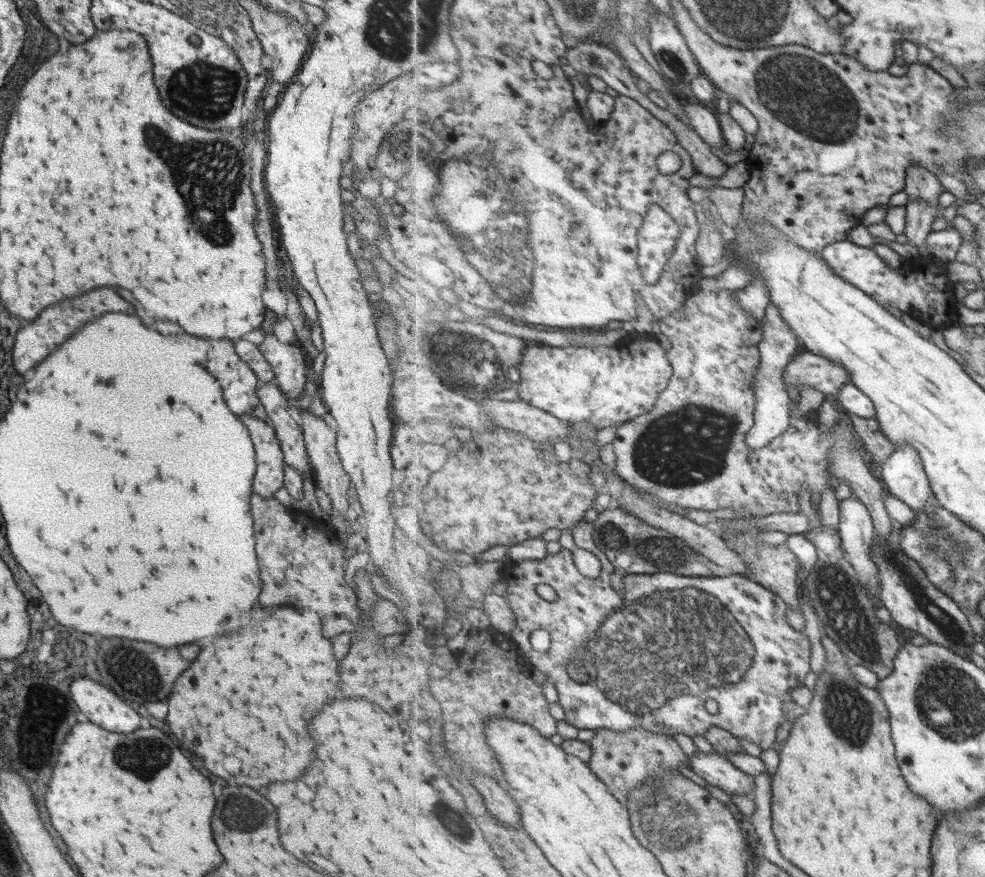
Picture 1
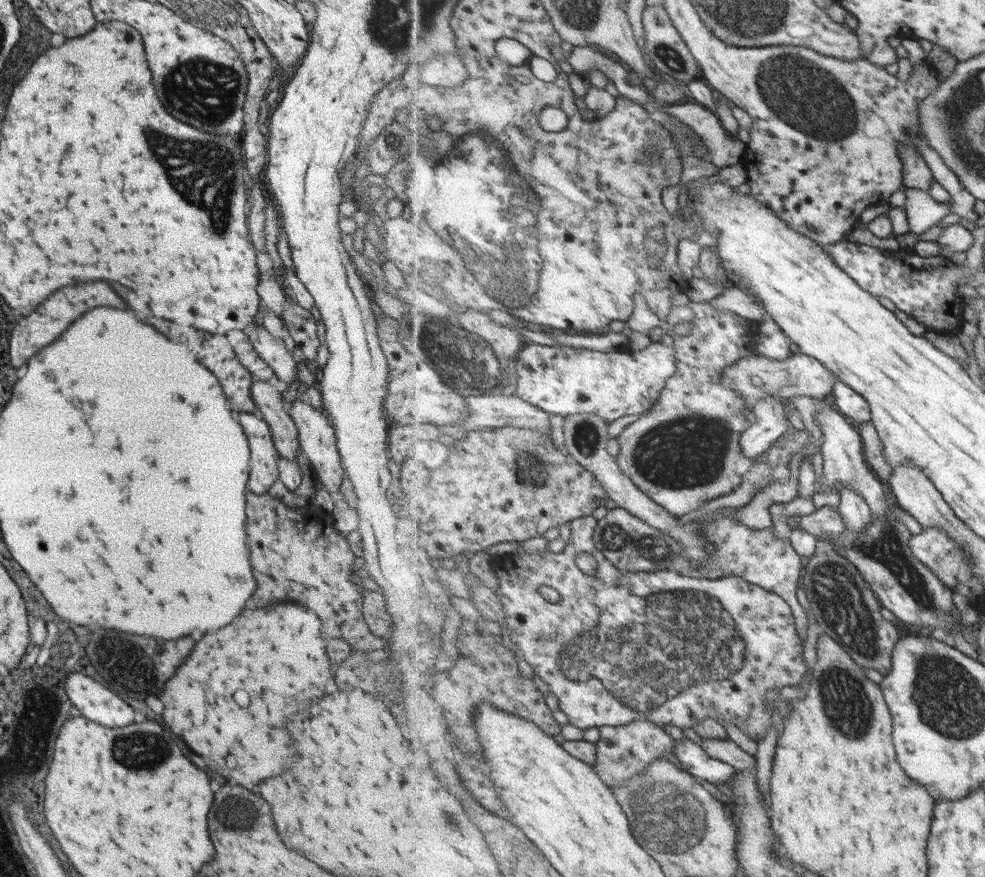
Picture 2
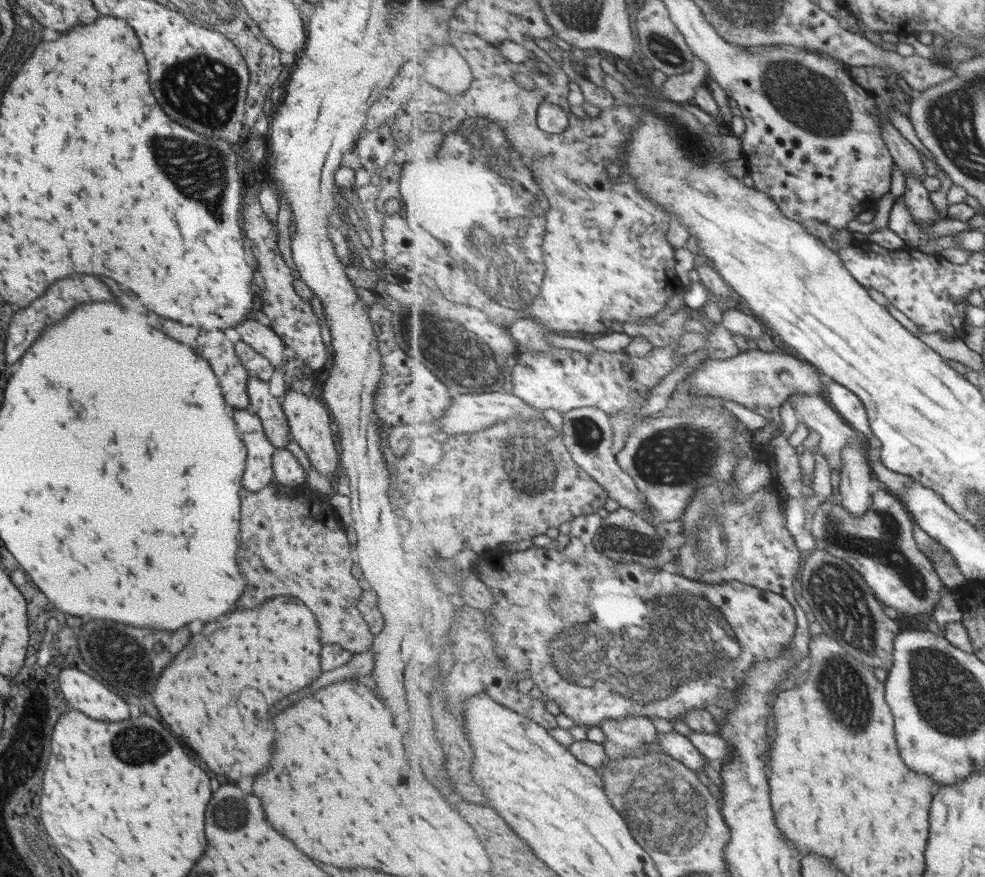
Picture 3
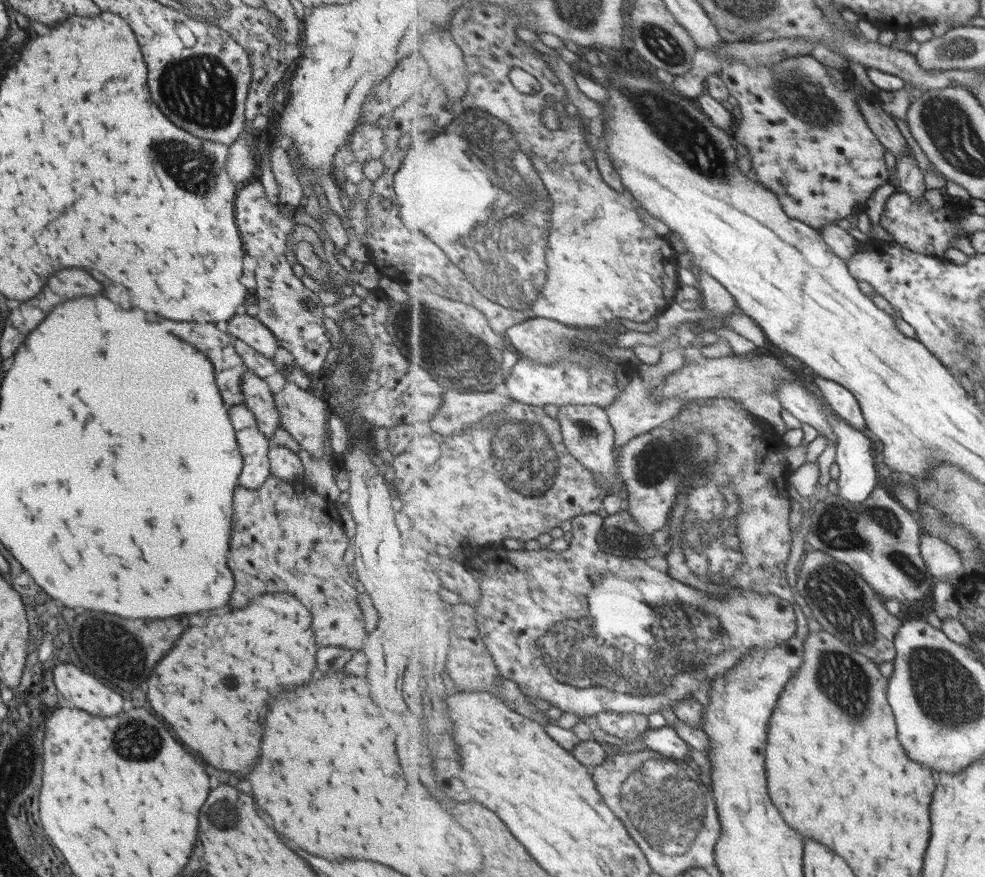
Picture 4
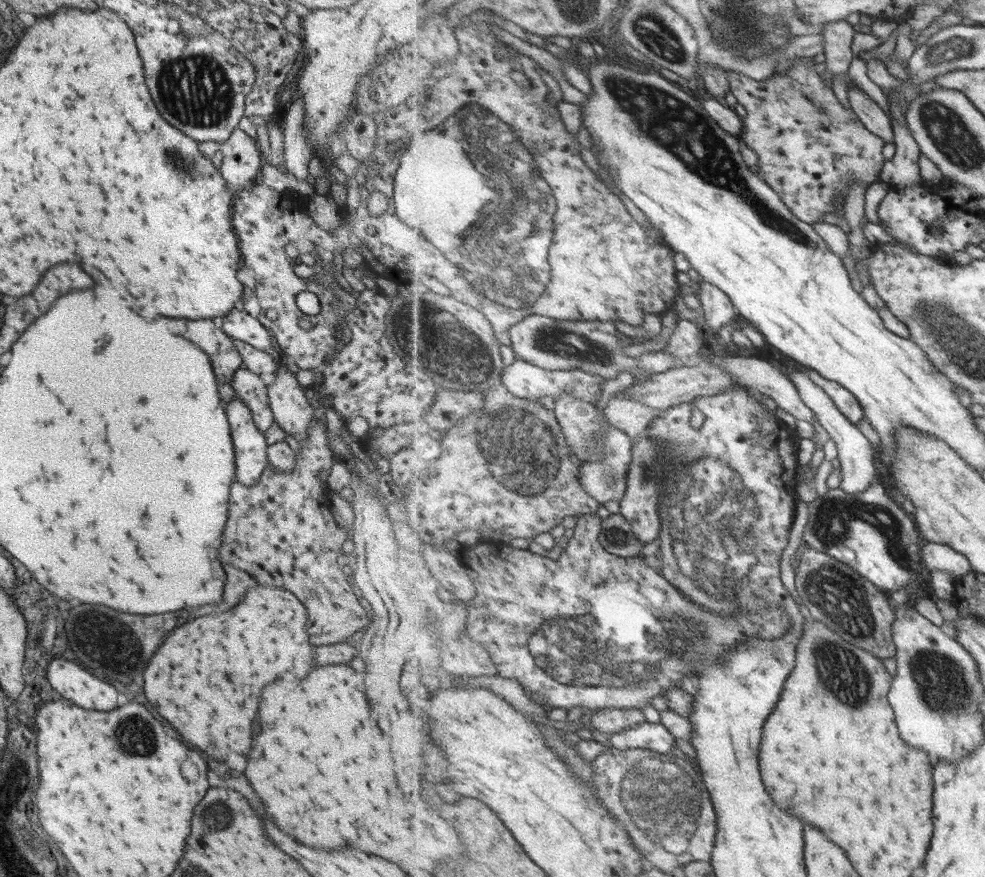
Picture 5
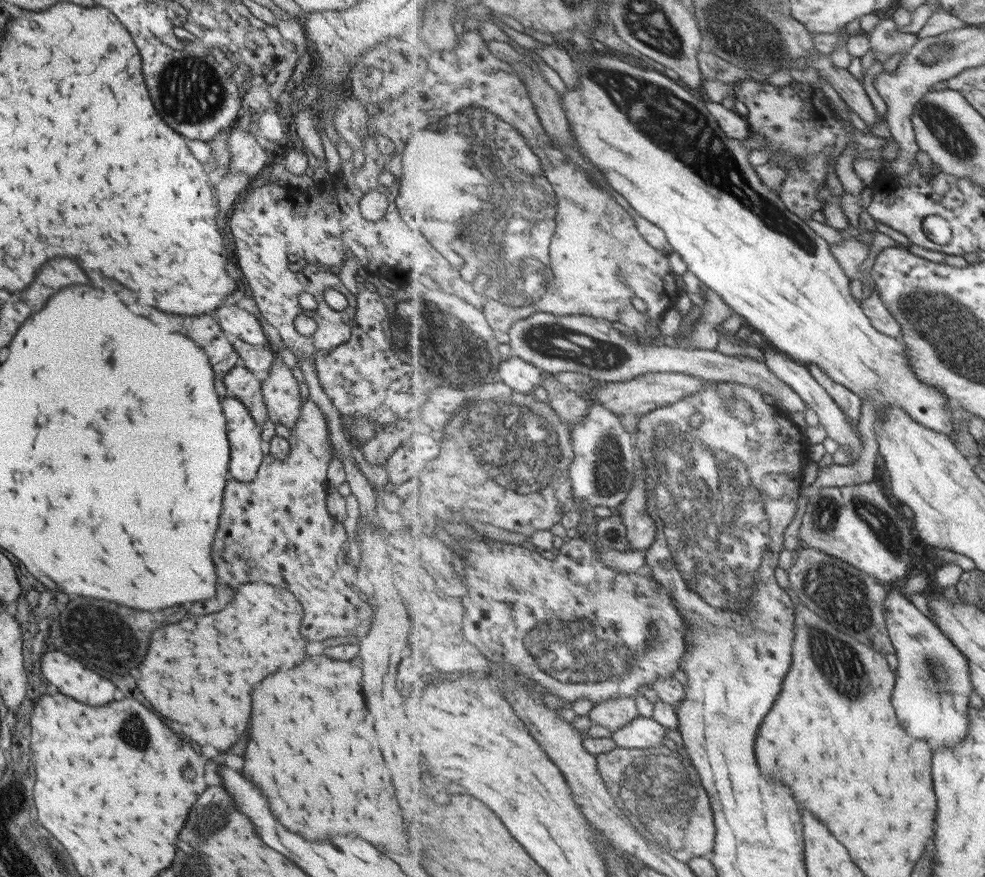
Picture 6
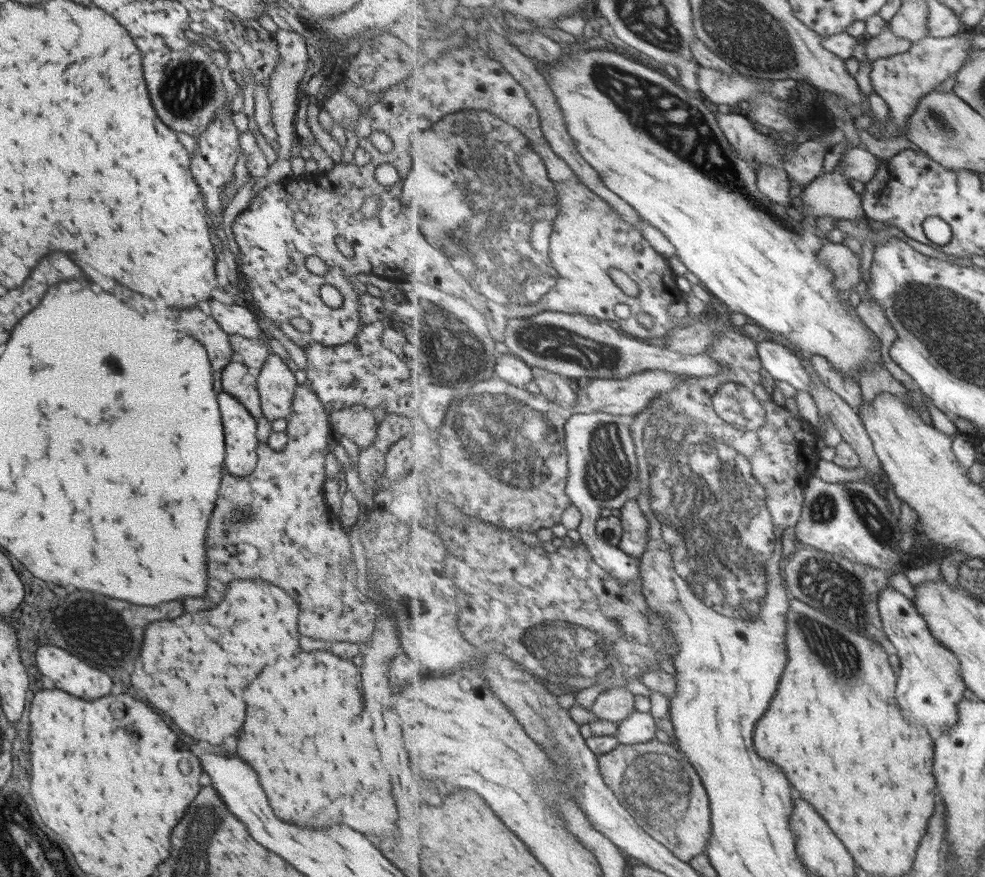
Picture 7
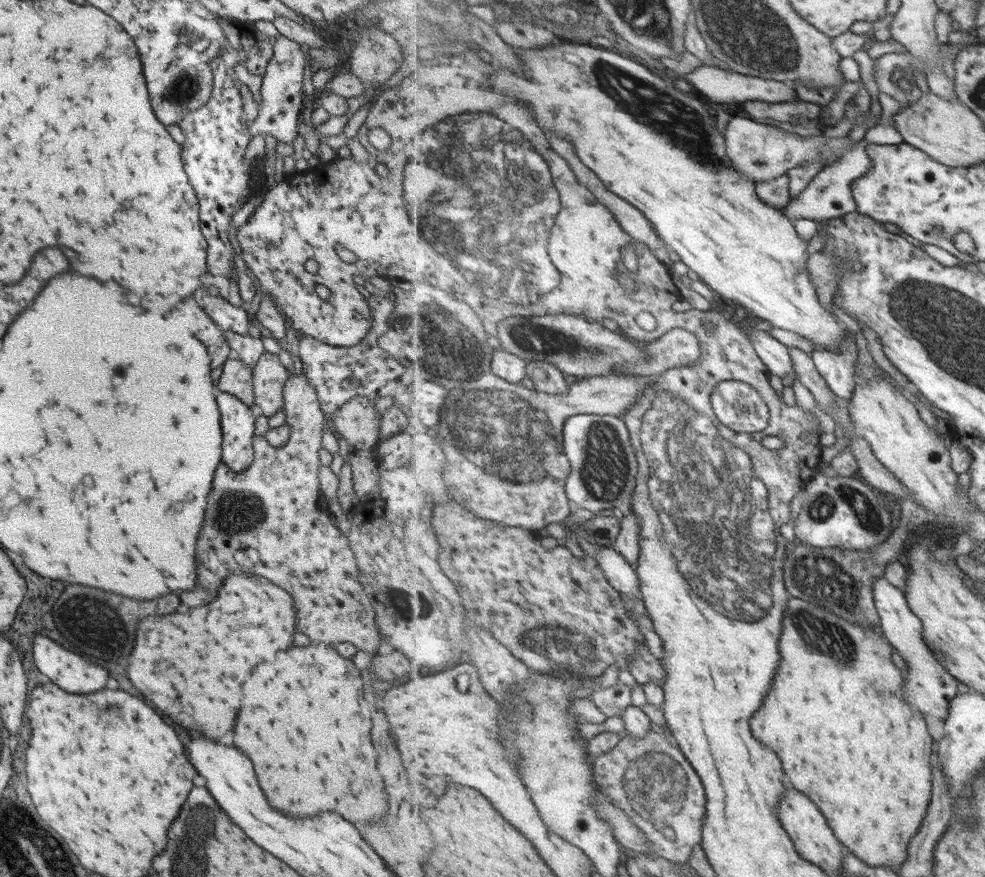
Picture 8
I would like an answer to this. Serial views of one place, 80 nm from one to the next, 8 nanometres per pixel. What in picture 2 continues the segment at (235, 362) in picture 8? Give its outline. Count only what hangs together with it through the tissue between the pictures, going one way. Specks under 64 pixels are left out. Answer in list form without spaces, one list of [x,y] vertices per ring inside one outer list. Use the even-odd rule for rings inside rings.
[[[253,381],[250,397],[256,406],[256,414],[267,423],[278,456],[296,462],[299,452],[296,428],[283,410],[280,393],[267,381]]]

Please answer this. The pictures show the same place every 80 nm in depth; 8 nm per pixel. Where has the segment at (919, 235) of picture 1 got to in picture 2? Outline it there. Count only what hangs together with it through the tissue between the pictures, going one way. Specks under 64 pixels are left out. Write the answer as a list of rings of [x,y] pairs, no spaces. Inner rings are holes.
[[[906,188],[905,195],[905,211],[911,225],[910,232],[913,234],[927,232],[950,214],[949,207],[953,204],[951,198],[946,203],[937,202],[928,191],[920,188]]]

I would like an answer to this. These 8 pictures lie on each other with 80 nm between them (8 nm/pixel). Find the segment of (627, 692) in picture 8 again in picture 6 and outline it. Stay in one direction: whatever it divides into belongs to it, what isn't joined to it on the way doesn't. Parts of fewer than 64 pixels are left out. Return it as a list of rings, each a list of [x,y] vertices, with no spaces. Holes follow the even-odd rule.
[[[635,697],[611,698],[595,704],[588,717],[593,724],[599,724],[615,732],[633,719],[639,718],[639,710],[635,706]]]

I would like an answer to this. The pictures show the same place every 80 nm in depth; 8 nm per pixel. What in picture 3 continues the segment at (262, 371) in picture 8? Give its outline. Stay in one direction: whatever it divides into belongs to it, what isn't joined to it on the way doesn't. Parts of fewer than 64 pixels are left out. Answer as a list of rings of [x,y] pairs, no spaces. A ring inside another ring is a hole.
[[[291,388],[284,392],[280,405],[288,424],[290,436],[307,455],[310,464],[320,473],[329,475],[331,480],[335,480],[341,473],[341,469],[338,464],[337,446],[334,442],[334,427],[323,402],[315,397],[306,396],[298,388]]]

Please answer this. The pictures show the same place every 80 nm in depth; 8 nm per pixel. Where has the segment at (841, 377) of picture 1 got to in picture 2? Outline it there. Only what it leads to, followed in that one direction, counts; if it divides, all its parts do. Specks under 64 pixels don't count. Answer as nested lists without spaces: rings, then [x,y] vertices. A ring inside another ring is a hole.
[[[798,351],[791,358],[783,361],[771,360],[759,353],[751,354],[751,358],[743,358],[733,366],[726,366],[722,374],[722,384],[736,388],[751,410],[768,396],[778,396],[778,398],[809,396],[815,400],[825,398],[827,394],[833,394],[837,380],[839,380],[838,376],[822,362]]]

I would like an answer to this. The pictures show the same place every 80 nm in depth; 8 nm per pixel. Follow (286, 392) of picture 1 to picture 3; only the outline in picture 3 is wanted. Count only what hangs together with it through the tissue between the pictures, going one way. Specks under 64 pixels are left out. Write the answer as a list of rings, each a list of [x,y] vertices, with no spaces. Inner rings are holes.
[[[243,319],[237,325],[232,326],[237,336],[253,349],[257,354],[266,358],[273,368],[285,364],[281,362],[281,351],[284,349],[282,340],[269,328],[253,319]]]

